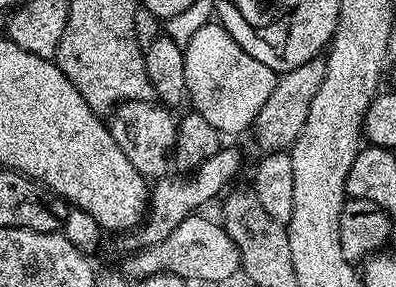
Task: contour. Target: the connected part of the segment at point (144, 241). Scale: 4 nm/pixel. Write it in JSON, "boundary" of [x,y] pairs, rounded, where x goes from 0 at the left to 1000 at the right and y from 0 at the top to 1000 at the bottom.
{"boundary":[[[563,509],[545,533],[535,533],[535,547],[525,547],[525,561],[515,561],[500,578],[482,606],[490,610],[482,624],[412,617],[396,627],[379,669],[379,718],[369,739],[369,760],[359,767],[343,801],[306,822],[303,854],[313,868],[311,878],[336,882],[414,836],[417,826],[424,826],[424,815],[434,812],[434,801],[444,798],[444,784],[455,784],[455,770],[508,739],[510,718],[528,693],[545,690],[543,697],[548,697],[583,648],[578,638],[598,610],[609,575],[598,533],[586,516]]]}

